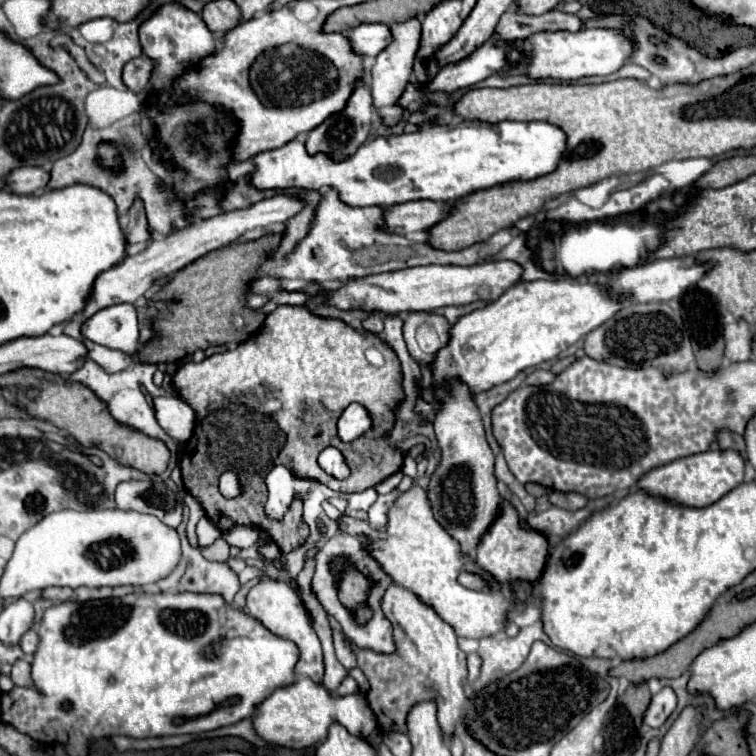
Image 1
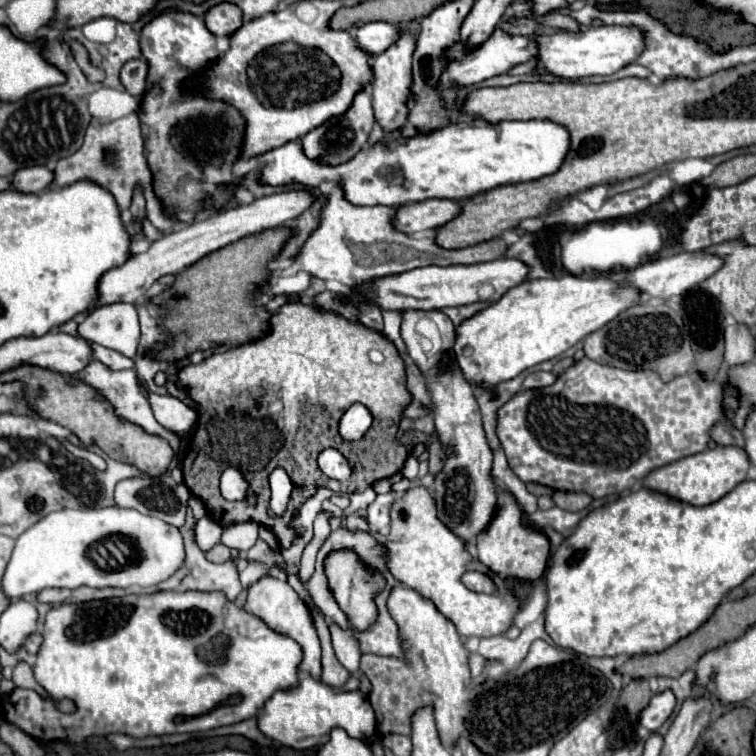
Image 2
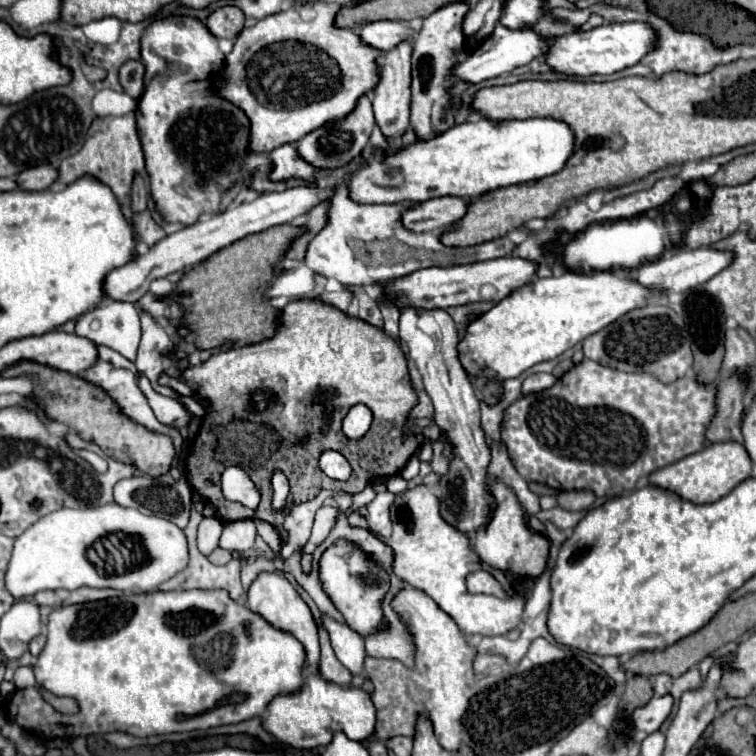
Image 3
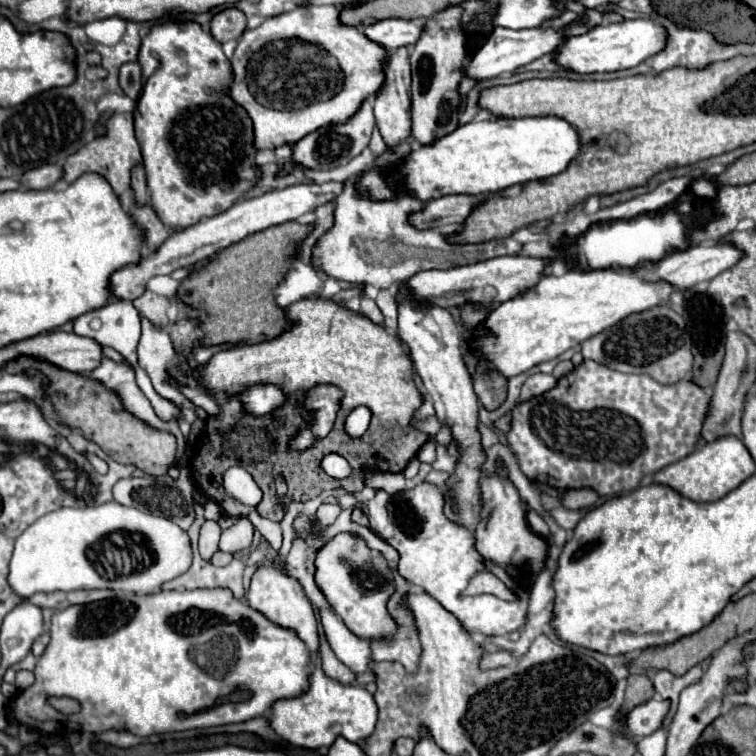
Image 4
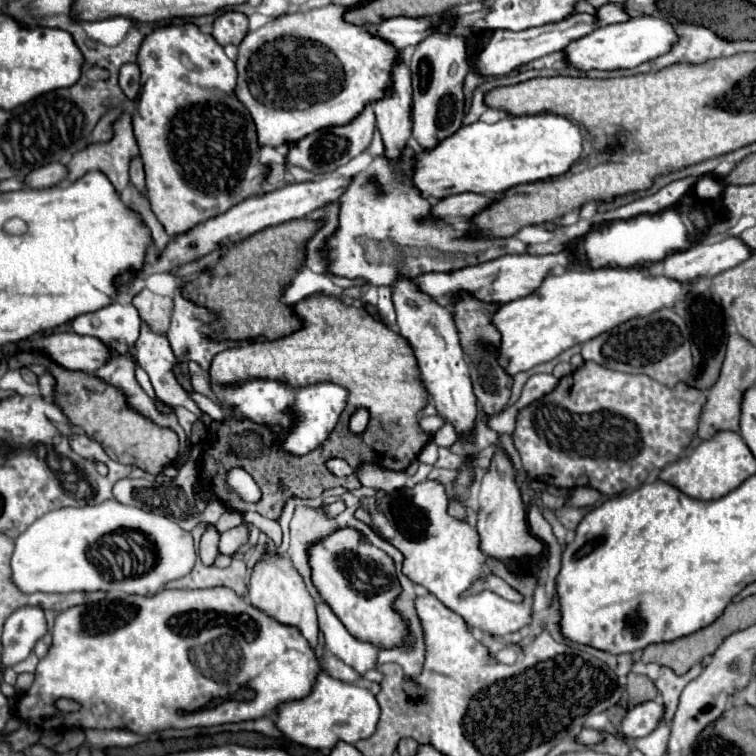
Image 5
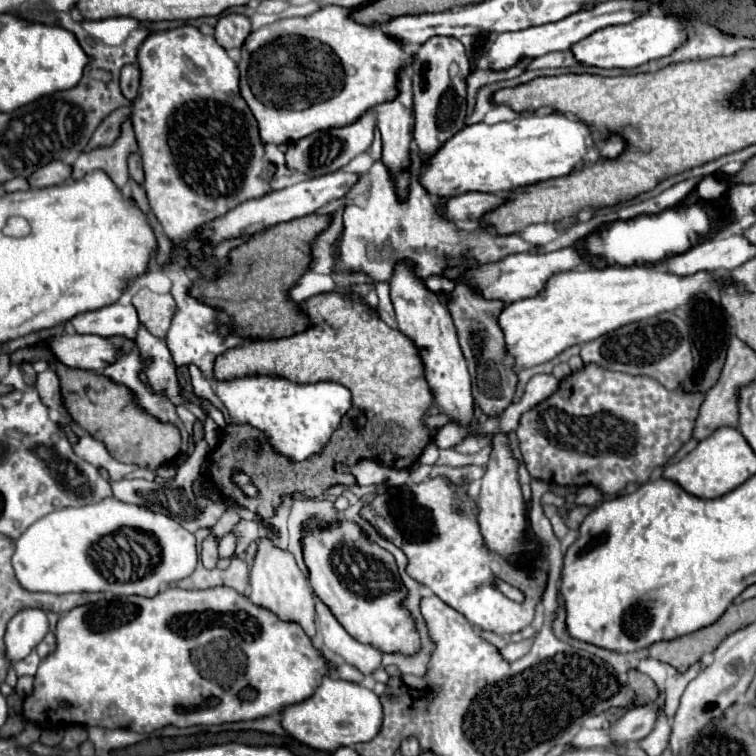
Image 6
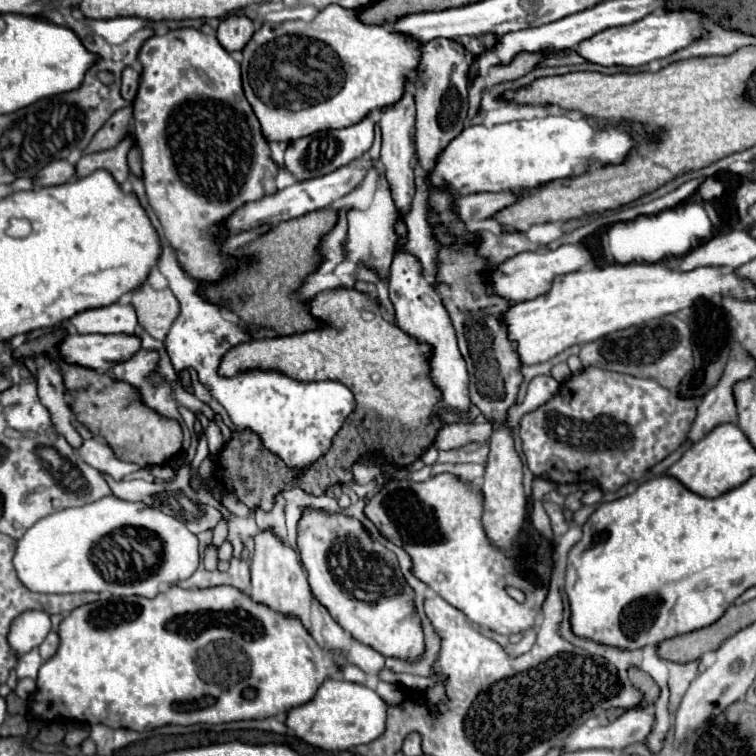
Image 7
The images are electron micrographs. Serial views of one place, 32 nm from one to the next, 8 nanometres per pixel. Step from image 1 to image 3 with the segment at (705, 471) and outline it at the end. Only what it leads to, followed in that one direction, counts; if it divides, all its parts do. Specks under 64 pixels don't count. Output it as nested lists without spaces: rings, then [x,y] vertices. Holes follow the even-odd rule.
[[[714,442],[670,466],[656,470],[654,474],[650,474],[650,484],[672,490],[680,498],[694,504],[708,504],[720,500],[730,490],[734,490],[742,480],[750,476],[750,472],[752,460],[740,442]]]

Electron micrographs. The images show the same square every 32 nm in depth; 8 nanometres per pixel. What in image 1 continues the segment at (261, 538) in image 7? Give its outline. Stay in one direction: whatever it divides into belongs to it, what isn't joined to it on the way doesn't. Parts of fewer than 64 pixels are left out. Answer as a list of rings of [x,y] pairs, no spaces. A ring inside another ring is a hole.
[[[264,578],[256,586],[250,588],[244,612],[254,616],[256,620],[260,620],[274,634],[296,642],[298,648],[300,648],[300,660],[296,664],[296,674],[304,674],[304,676],[310,676],[314,682],[322,682],[324,664],[322,664],[320,640],[318,640],[318,636],[316,636],[316,632],[312,628],[310,614],[308,614],[304,602],[300,600],[300,596],[298,596],[298,592],[294,588],[290,588],[286,582]]]

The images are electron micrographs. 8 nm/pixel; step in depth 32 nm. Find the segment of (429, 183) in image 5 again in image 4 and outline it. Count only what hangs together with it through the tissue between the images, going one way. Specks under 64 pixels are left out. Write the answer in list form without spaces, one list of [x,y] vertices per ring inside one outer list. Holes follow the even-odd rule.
[[[558,116],[500,118],[496,122],[470,122],[458,126],[452,134],[438,138],[434,144],[412,150],[406,158],[406,166],[402,166],[406,188],[420,200],[430,200],[422,212],[410,216],[410,222],[416,228],[454,232],[458,224],[464,222],[464,218],[460,218],[460,208],[466,210],[466,198],[474,200],[474,206],[470,206],[468,210],[470,216],[472,210],[476,210],[484,202],[478,196],[492,196],[514,184],[556,176],[564,172],[566,166],[578,156],[578,150],[578,130]]]

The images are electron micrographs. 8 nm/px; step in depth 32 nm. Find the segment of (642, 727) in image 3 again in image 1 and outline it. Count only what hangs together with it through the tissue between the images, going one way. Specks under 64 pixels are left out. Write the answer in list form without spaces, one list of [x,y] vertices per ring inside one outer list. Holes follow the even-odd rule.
[[[662,688],[656,696],[652,696],[652,702],[644,714],[644,724],[650,728],[660,728],[666,718],[674,712],[676,708],[676,694],[672,688]]]

